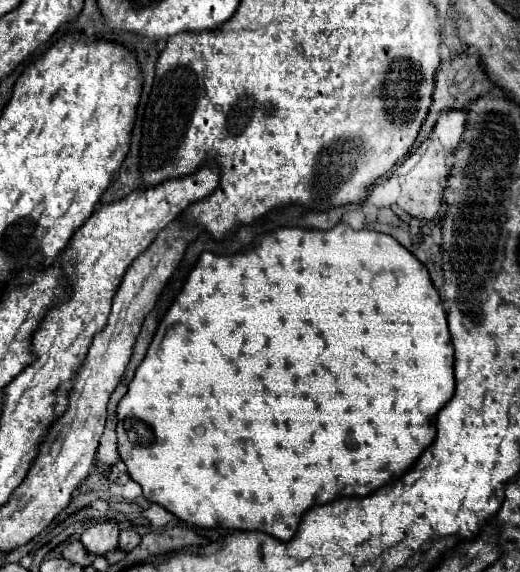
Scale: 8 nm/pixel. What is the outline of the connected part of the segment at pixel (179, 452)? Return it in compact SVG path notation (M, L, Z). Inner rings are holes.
M337 224L331 230L315 230L315 228L279 228L271 234L261 236L259 244L253 244L237 254L231 256L217 256L211 252L203 252L196 264L191 269L191 274L183 286L183 290L179 292L179 296L175 298L173 306L167 310L167 314L163 316L163 320L159 322L159 328L149 344L147 356L143 358L143 362L139 364L127 394L123 396L123 400L117 406L117 438L119 438L119 456L121 460L127 464L127 470L131 474L131 478L143 488L143 496L155 504L161 504L165 510L173 512L177 518L181 518L187 524L193 526L201 526L201 528L233 528L233 530L253 531L260 530L267 532L271 536L275 536L277 540L285 540L289 542L299 526L301 516L315 504L327 504L328 502L343 497L359 497L369 496L371 492L375 492L377 488L391 484L393 478L403 476L421 456L421 452L425 448L429 448L429 444L433 444L435 440L435 416L441 410L441 406L445 406L449 402L449 398L453 396L455 390L455 376L453 376L453 344L451 344L451 336L449 336L449 328L447 328L447 314L443 308L443 302L439 298L439 292L433 288L431 278L427 268L407 250L403 248L393 236L389 234L381 234L381 232L373 232L373 230L353 230L347 224Z

